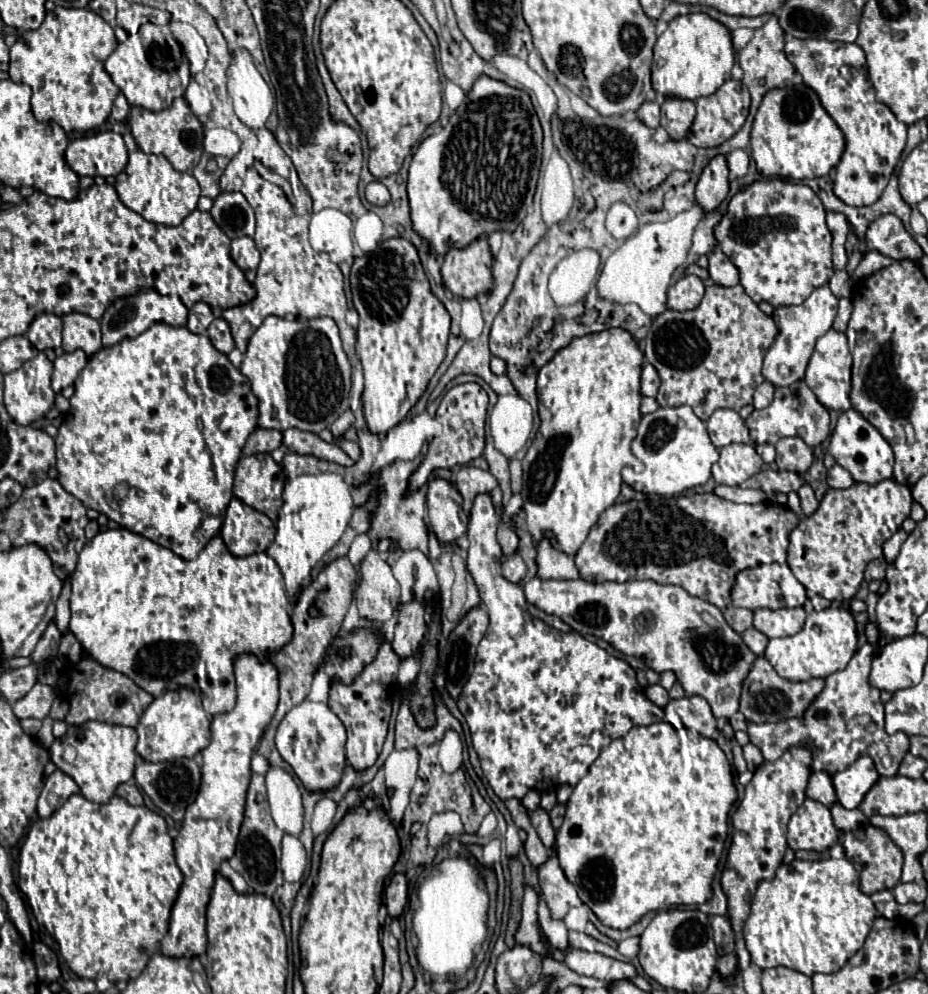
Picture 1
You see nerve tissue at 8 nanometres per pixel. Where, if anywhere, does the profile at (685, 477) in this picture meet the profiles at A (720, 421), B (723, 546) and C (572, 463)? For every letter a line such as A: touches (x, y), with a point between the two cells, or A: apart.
A: touches (710, 438)
B: touches (671, 495)
C: touches (632, 440)

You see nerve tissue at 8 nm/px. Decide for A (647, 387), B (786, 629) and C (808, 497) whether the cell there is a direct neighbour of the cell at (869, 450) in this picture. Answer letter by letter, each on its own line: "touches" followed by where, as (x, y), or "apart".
A: apart
B: apart
C: apart

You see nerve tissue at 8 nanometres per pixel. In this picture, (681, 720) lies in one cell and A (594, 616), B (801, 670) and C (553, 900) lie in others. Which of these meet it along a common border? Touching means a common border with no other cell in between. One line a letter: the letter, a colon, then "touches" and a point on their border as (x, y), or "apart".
A: touches (706, 701)
B: apart
C: touches (566, 877)

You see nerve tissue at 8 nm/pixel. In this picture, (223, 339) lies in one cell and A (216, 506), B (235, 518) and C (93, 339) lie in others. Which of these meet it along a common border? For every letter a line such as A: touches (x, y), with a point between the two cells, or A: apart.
A: touches (214, 346)
B: apart
C: apart

